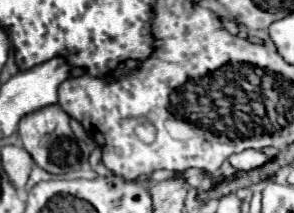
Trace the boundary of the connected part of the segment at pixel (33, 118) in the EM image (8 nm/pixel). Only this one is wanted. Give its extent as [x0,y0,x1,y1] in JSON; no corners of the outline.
[17,105,91,175]

